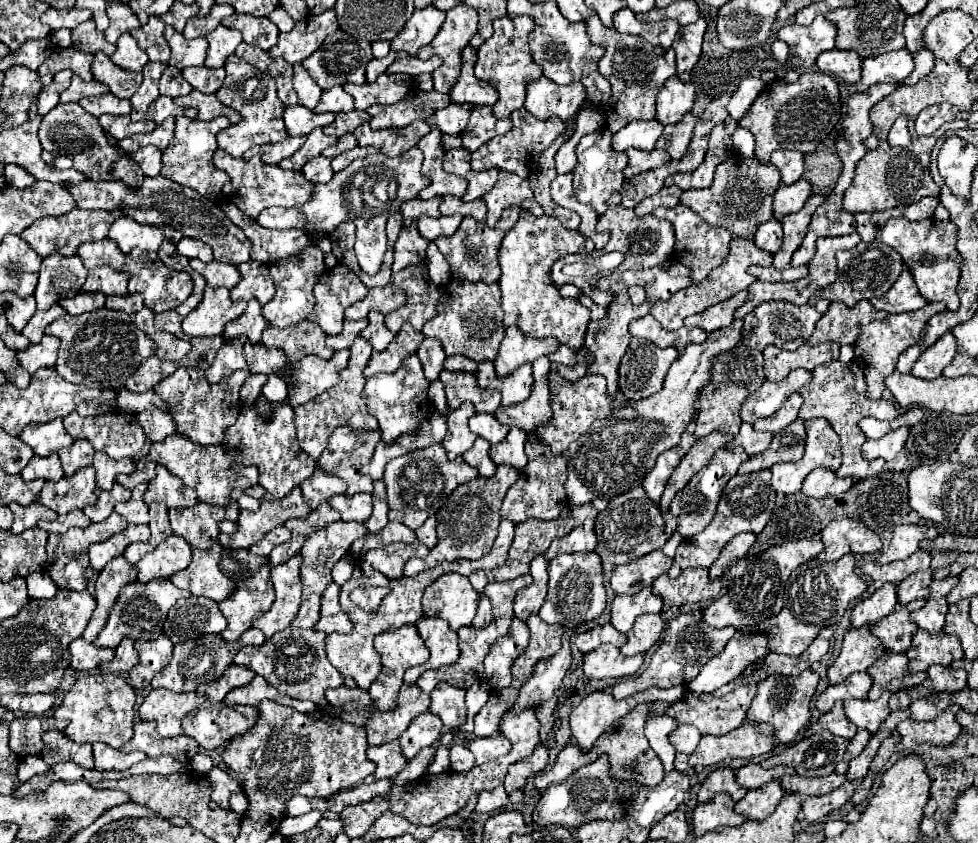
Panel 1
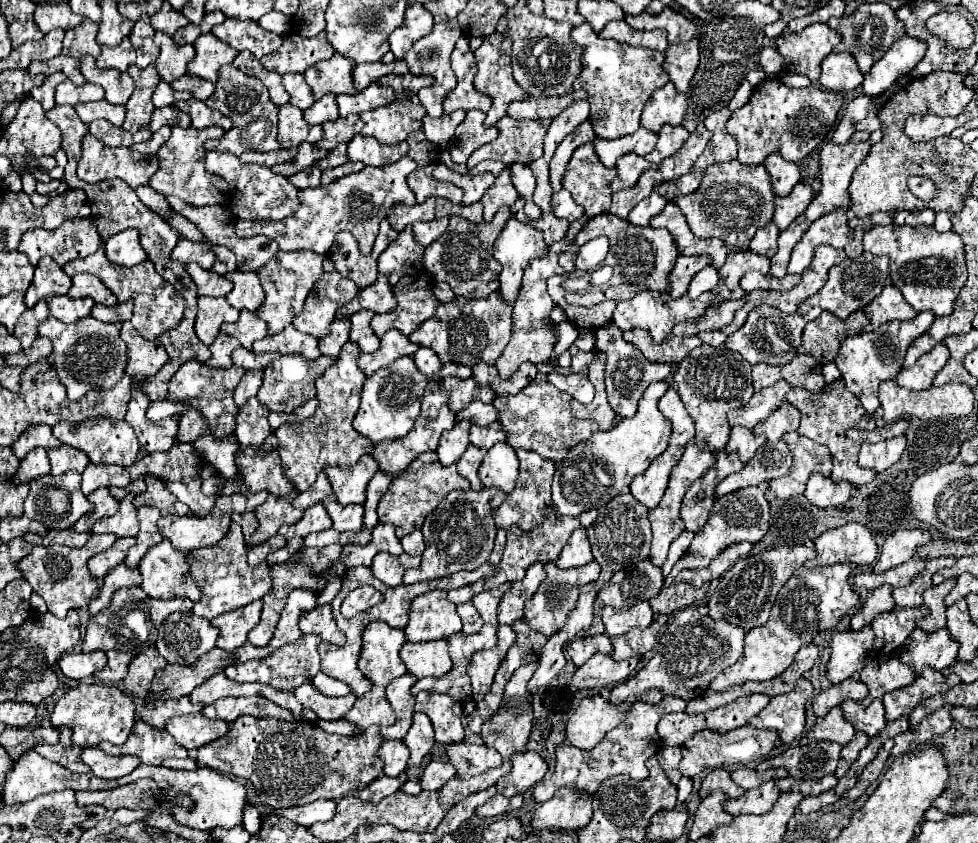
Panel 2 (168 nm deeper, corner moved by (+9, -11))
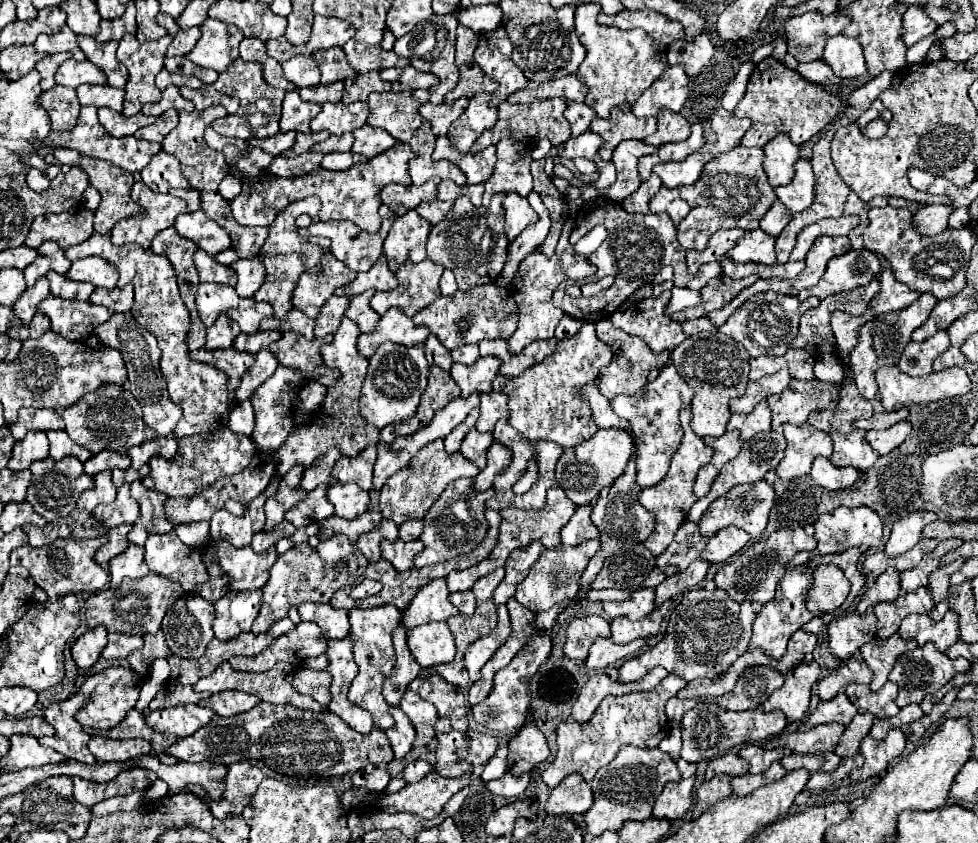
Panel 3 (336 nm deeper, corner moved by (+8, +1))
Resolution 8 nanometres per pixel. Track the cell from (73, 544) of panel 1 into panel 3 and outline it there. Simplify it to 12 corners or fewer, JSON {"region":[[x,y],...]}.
{"region":[[107,536],[55,540],[11,552],[49,602],[99,592],[109,574],[95,562]]}

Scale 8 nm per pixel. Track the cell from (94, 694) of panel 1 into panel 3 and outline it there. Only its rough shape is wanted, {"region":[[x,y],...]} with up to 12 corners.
{"region":[[131,668],[93,674],[77,722],[111,730],[137,704],[143,678]]}

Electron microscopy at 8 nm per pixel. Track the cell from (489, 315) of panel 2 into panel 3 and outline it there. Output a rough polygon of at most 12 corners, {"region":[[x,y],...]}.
{"region":[[485,284],[413,316],[447,350],[511,338],[519,308]]}

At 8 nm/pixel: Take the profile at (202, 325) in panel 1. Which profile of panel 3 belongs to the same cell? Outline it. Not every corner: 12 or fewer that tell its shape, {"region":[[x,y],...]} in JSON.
{"region":[[199,284],[199,318],[211,326],[221,312],[237,308],[231,286]]}

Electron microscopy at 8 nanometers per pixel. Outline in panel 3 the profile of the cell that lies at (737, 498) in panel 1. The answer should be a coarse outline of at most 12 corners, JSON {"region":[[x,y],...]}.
{"region":[[765,480],[717,498],[699,522],[703,536],[737,526],[759,536],[773,506]]}

